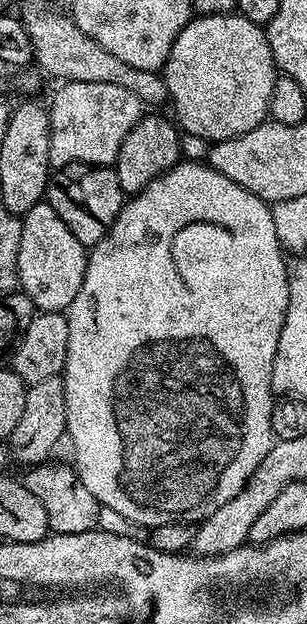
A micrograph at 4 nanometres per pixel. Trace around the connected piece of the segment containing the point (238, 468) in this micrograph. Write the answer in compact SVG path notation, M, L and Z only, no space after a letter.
M179 161L175 163L172 169L168 169L160 177L152 180L138 194L129 196L123 202L120 213L114 224L108 229L106 236L89 248L86 256L84 285L80 285L80 293L76 293L76 301L72 301L72 305L65 312L68 321L68 353L62 366L61 376L64 385L64 401L66 402L66 435L68 440L70 439L71 449L74 450L72 466L77 471L80 481L84 481L88 493L92 493L92 497L96 497L96 501L101 506L116 509L116 513L120 513L120 517L138 523L147 529L183 521L194 525L207 519L212 513L216 513L216 509L220 509L222 505L228 505L228 501L232 501L232 497L236 497L236 493L240 493L240 489L244 489L244 485L250 480L252 473L256 473L260 461L264 461L268 449L273 447L276 442L272 433L272 405L276 398L272 389L272 361L276 357L276 345L280 341L280 329L286 320L288 297L290 296L290 273L285 257L287 258L284 254L283 245L277 239L276 228L273 225L271 204L266 203L260 197L256 197L256 193L248 193L248 189L236 185L236 181L228 181L228 177L224 177L224 173L216 173L216 169L212 169L209 162L206 161L202 161L202 163Z

